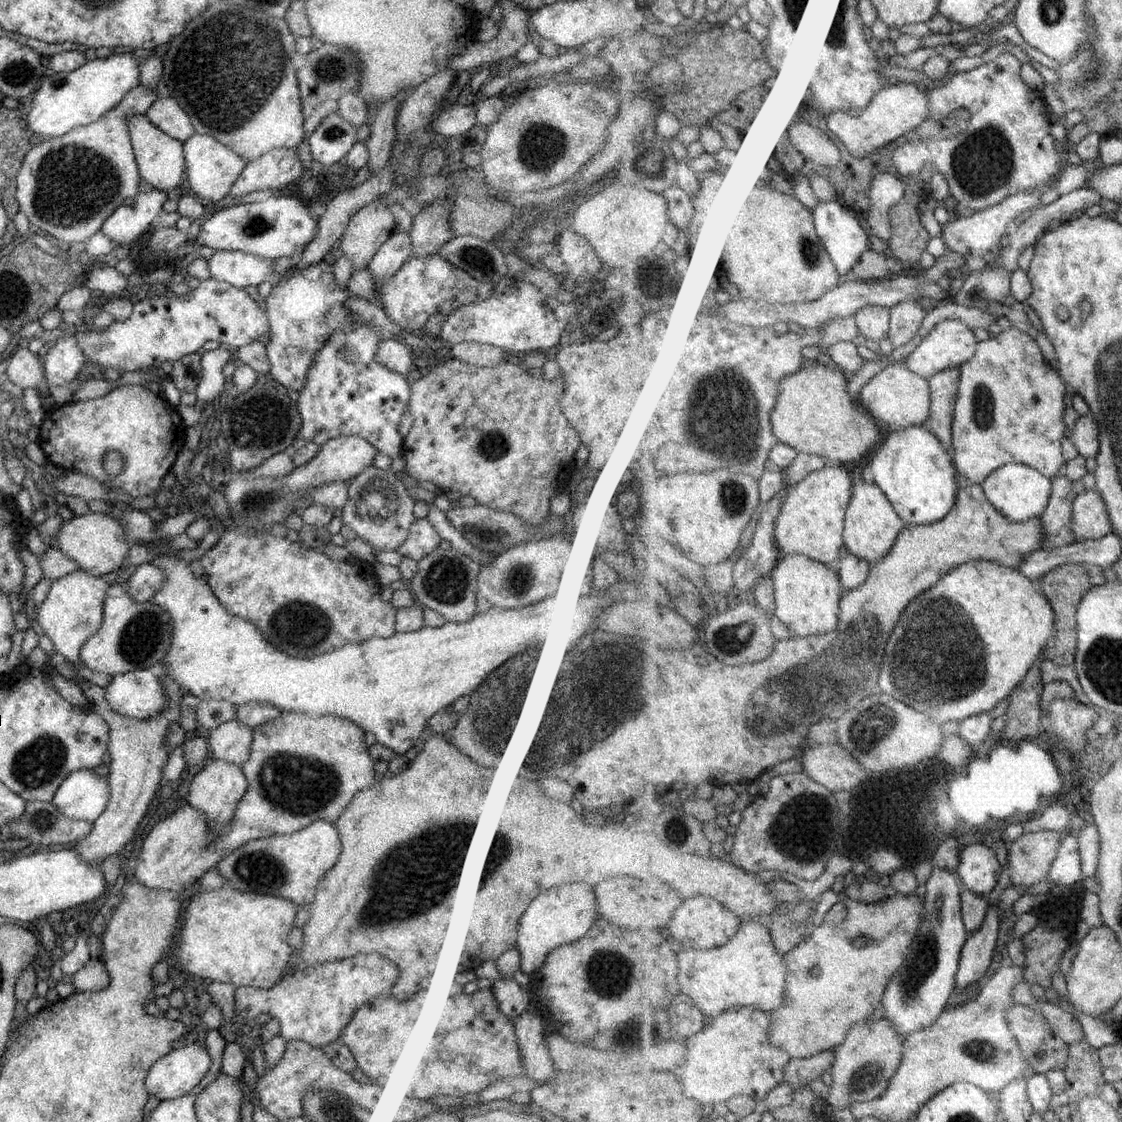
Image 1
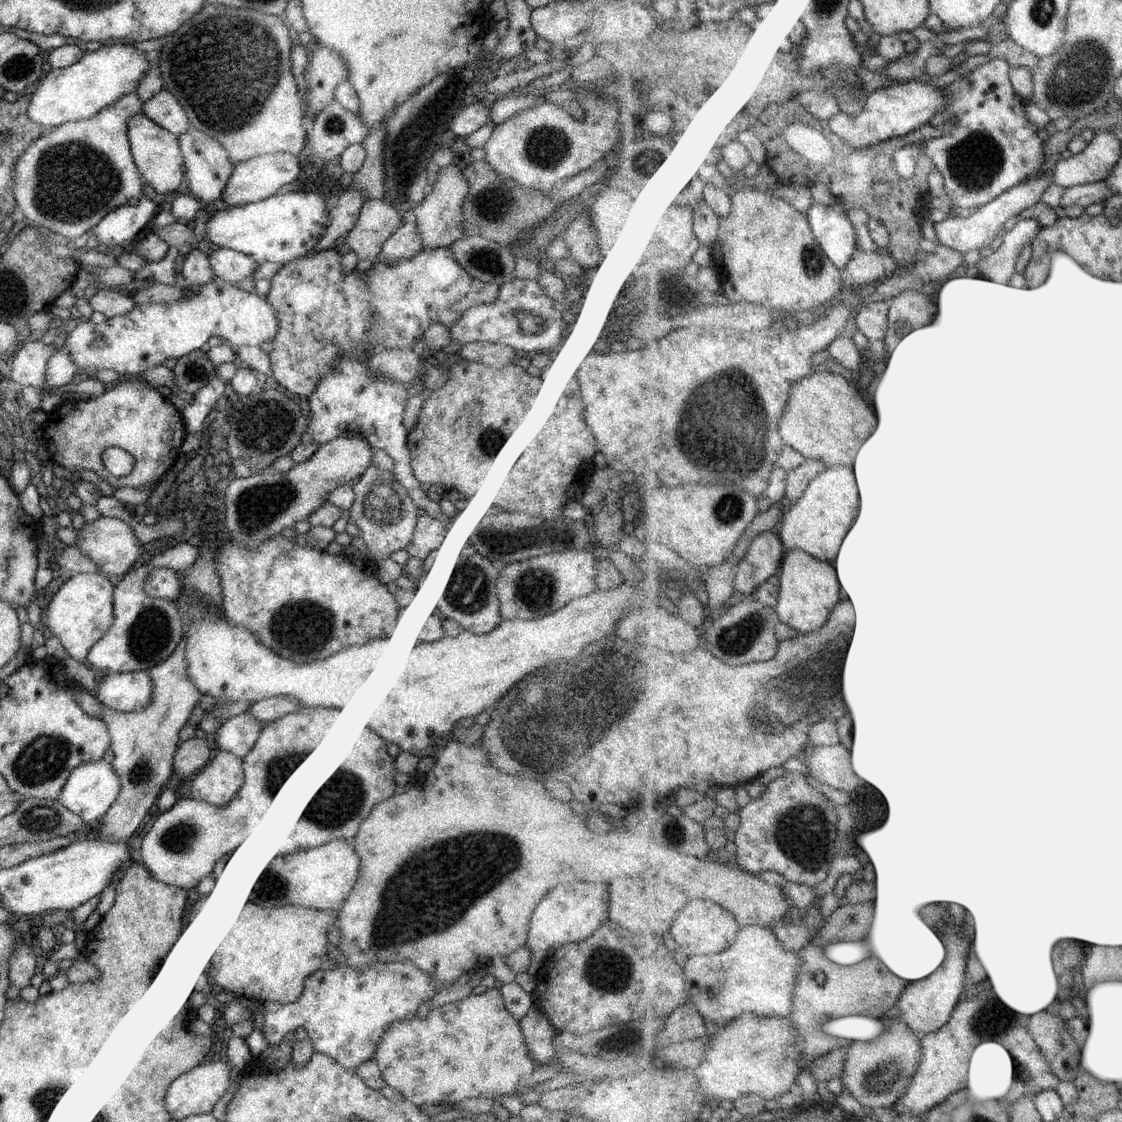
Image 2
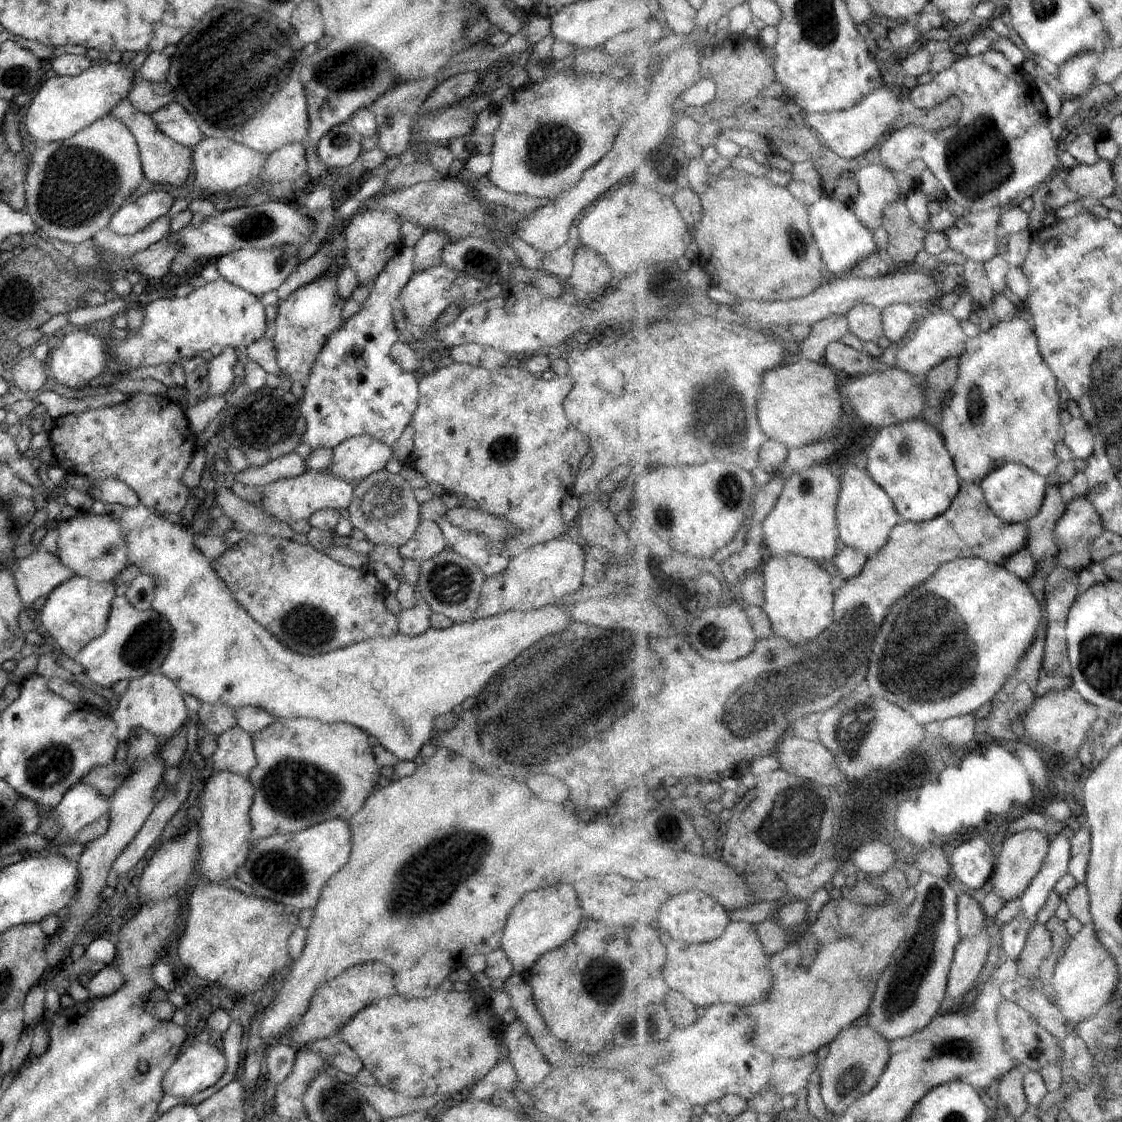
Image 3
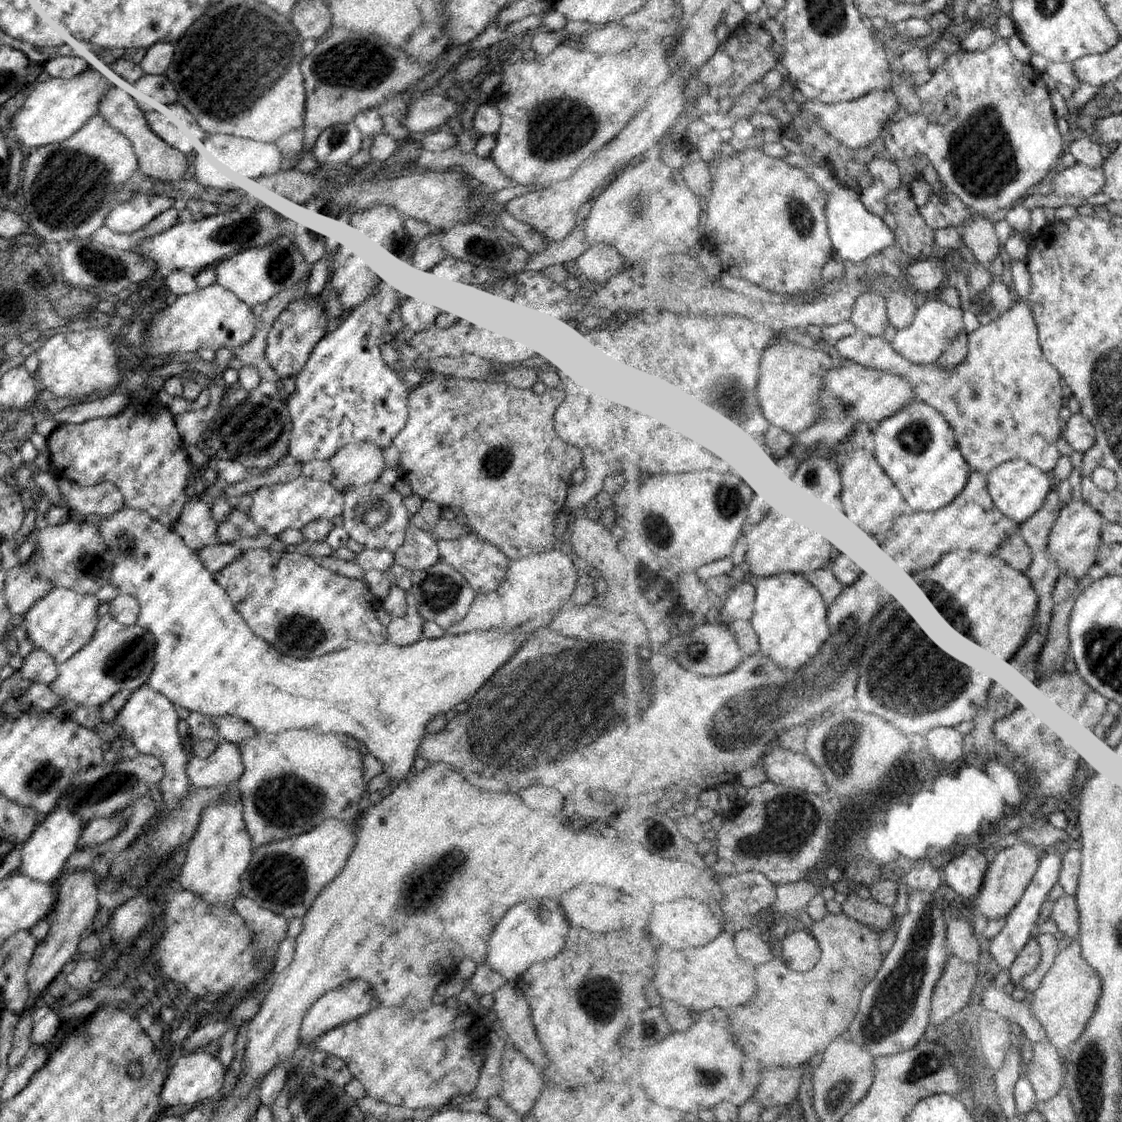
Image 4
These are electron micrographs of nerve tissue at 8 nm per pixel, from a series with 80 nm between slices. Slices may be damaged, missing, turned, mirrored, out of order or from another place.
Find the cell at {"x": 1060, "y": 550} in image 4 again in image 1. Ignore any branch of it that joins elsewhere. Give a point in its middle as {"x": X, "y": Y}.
{"x": 1090, "y": 520}

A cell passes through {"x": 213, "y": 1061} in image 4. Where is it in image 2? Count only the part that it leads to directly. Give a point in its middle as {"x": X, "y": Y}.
{"x": 193, "y": 1093}

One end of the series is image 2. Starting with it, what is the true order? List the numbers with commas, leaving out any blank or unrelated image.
2, 1, 3, 4

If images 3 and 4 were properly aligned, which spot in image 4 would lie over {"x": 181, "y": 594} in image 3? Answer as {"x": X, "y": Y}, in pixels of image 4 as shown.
{"x": 173, "y": 605}

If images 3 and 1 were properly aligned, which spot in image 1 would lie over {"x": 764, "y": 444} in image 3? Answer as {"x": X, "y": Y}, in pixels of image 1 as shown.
{"x": 771, "y": 447}

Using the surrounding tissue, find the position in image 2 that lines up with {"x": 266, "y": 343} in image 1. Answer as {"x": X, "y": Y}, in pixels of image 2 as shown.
{"x": 268, "y": 342}

